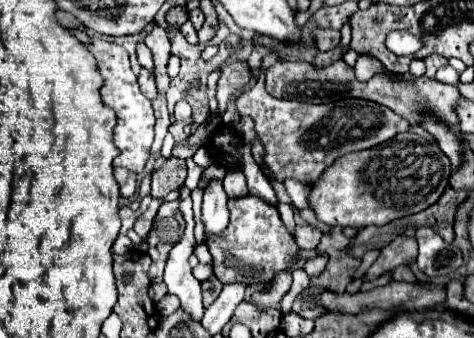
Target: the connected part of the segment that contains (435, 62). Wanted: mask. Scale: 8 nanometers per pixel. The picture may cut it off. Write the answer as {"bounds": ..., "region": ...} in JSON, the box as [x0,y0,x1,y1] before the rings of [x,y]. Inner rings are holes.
{"bounds":[423,53,447,77],"region":[[[433,53],[433,55],[425,57],[423,61],[425,61],[425,65],[427,65],[427,73],[425,73],[427,77],[433,77],[433,75],[435,75],[435,71],[437,71],[439,67],[447,65],[447,59],[445,59],[445,57],[441,57],[441,55],[437,55],[437,53]]]}

